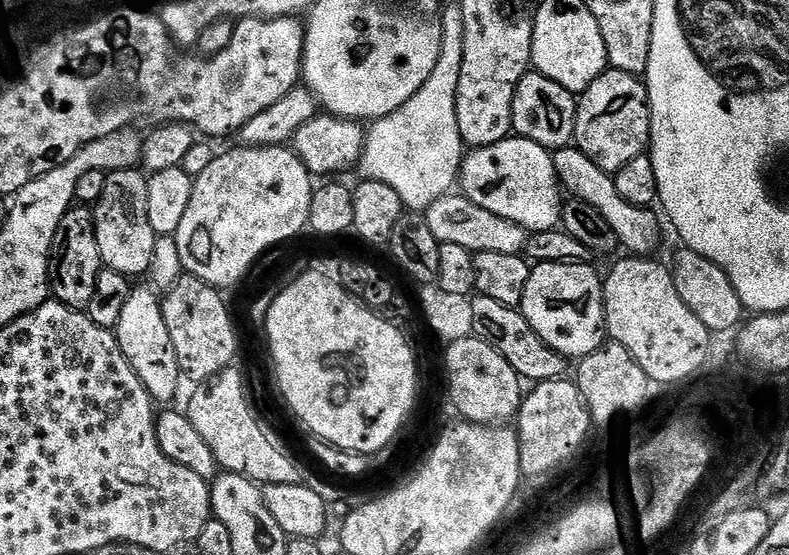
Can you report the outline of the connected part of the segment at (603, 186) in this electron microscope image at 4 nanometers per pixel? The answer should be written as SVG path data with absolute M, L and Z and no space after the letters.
M575 146L567 148L557 148L552 152L552 161L556 171L556 179L560 181L565 189L568 188L573 197L578 200L590 202L606 222L610 222L610 230L614 230L619 247L632 254L652 254L656 248L656 243L660 240L660 220L655 216L652 208L634 206L618 194L618 186L615 179L609 173L602 171L586 154L582 154Z

